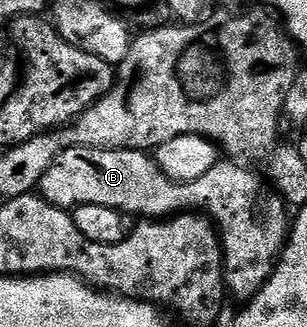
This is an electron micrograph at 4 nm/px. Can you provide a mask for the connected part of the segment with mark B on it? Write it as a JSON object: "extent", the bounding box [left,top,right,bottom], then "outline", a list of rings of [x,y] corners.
{"extent":[39,147,291,301],"outline":[[[68,147],[66,151],[61,152],[61,158],[57,160],[55,165],[51,165],[51,169],[47,169],[47,173],[41,178],[41,186],[39,194],[41,198],[46,199],[51,205],[56,207],[64,207],[72,209],[75,207],[82,207],[83,205],[107,205],[107,209],[115,209],[116,211],[124,213],[126,216],[141,215],[137,217],[144,217],[146,220],[163,219],[171,215],[179,215],[182,213],[207,213],[209,218],[213,220],[220,236],[223,254],[225,256],[225,281],[228,290],[240,301],[248,301],[255,297],[255,293],[259,293],[259,289],[263,289],[263,285],[271,277],[271,273],[277,267],[277,261],[281,258],[282,251],[285,250],[287,236],[291,230],[290,216],[285,216],[287,212],[287,204],[284,199],[280,197],[272,197],[268,199],[267,196],[261,195],[261,179],[253,171],[248,171],[248,166],[242,165],[237,161],[219,161],[211,169],[207,169],[207,173],[203,173],[203,177],[199,177],[190,183],[177,183],[171,177],[167,177],[167,173],[161,171],[161,166],[157,164],[156,158],[152,154],[144,151],[111,151],[108,147]]]}

